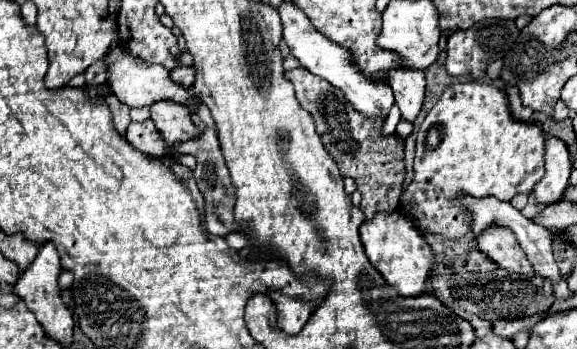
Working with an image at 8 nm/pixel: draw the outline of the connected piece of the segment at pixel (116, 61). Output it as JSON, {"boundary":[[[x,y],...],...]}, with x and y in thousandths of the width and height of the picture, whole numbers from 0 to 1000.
{"boundary":[[[211,129],[194,135],[191,152],[180,163],[180,181],[184,181],[184,232],[194,249],[194,266],[222,307],[256,307],[270,284],[298,284],[305,295],[329,295],[333,284],[340,284],[329,261],[322,261],[291,221],[288,192],[260,186],[243,163],[222,152],[222,140],[215,140]]]}

